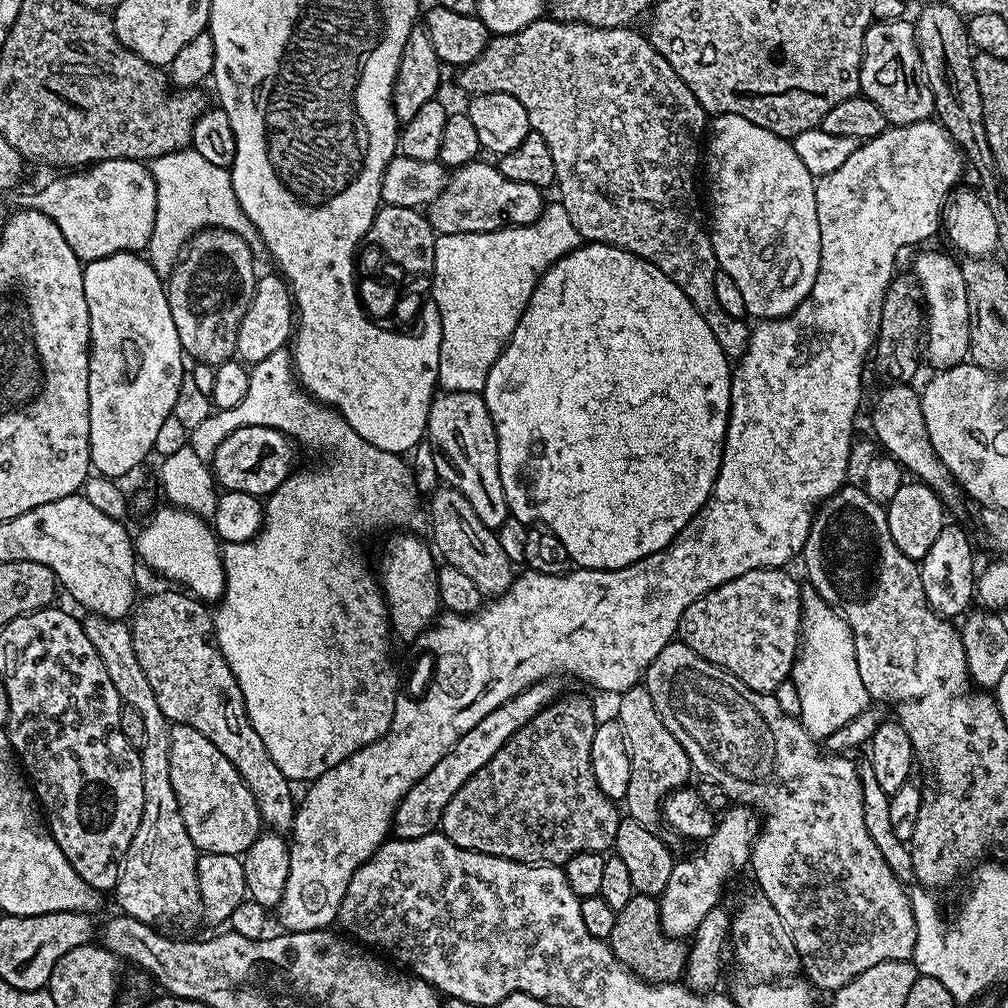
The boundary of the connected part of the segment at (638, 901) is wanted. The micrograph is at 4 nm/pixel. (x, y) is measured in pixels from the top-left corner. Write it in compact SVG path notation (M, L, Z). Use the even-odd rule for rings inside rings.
M632 896L616 914L614 930L606 941L609 948L635 976L650 984L670 984L684 976L688 961L688 944L683 939L667 936L660 928L660 906L655 896Z

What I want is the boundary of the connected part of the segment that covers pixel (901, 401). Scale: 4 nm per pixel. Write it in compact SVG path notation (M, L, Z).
M895 382L887 385L880 392L876 405L872 408L872 432L876 440L881 444L883 451L897 460L905 471L912 472L917 481L935 490L945 505L952 506L956 499L961 499L962 489L956 483L956 479L946 470L946 466L938 458L930 438L926 434L926 418L922 418L922 406L917 389L912 389L911 383L897 384Z

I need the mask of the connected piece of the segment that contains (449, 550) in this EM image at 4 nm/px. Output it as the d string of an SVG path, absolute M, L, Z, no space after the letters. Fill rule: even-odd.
M447 486L440 489L432 496L432 540L439 559L445 564L454 566L454 570L462 570L478 586L481 597L495 598L504 595L514 579L512 560L504 549L504 544L499 540L497 533L488 528L474 514L474 506L458 494L458 490Z

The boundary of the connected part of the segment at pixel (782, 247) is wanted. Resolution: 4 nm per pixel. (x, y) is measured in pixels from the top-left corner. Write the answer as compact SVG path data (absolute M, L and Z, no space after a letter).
M738 114L713 115L710 120L710 135L706 140L706 168L708 164L708 188L712 191L712 224L710 220L710 239L712 249L716 255L718 268L724 271L734 280L738 286L739 293L745 303L745 310L749 317L760 316L761 321L776 320L779 316L789 316L802 301L810 294L810 290L816 281L816 275L820 269L820 247L822 238L820 237L820 227L818 226L818 206L816 205L816 180L802 166L798 154L794 154L794 146L791 139L774 134L770 130L762 130L762 126L754 126L746 118Z

